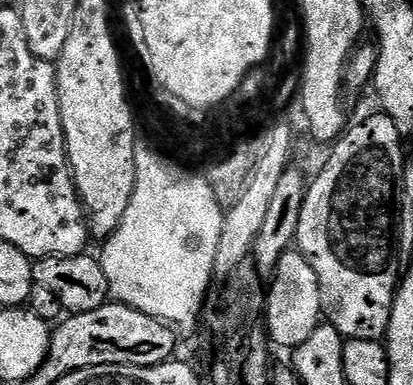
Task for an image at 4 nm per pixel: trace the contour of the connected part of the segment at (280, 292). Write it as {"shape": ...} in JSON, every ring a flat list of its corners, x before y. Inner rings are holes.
{"shape":[[289,249,278,261,276,270,270,276,272,288,268,291,268,331,266,335,273,344,287,349,300,347,309,340,314,329,322,322,322,297,318,277,310,269,310,261,299,250]]}

